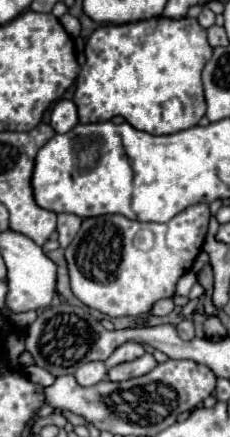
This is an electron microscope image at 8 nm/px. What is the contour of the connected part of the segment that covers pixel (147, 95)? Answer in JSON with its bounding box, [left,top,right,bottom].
[73,17,213,135]

